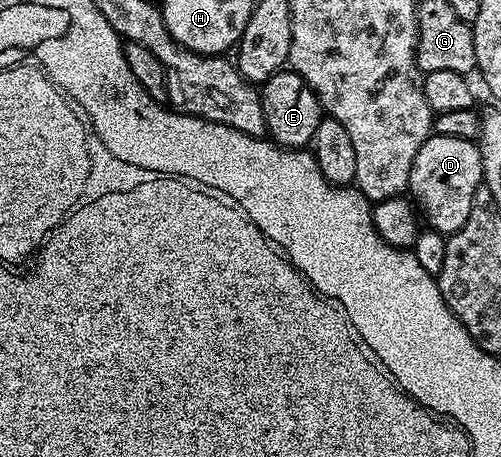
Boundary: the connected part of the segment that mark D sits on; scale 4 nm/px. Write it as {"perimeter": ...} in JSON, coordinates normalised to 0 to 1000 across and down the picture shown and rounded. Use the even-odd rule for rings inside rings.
{"perimeter":[[[860,293],[846,317],[838,317],[838,335],[830,335],[814,418],[826,425],[822,435],[840,477],[858,486],[852,488],[856,503],[896,519],[934,484],[942,431],[964,400],[962,333],[948,306]]]}

